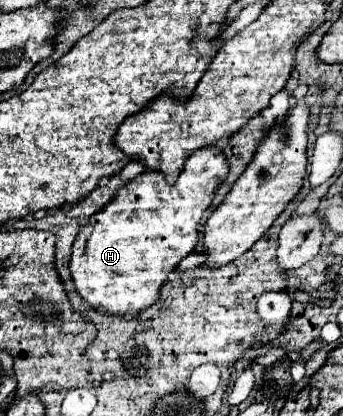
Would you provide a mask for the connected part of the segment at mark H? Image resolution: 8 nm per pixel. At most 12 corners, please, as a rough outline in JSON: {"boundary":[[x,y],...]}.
{"boundary":[[195,151],[141,173],[73,243],[77,293],[107,315],[159,299],[229,173]]}

